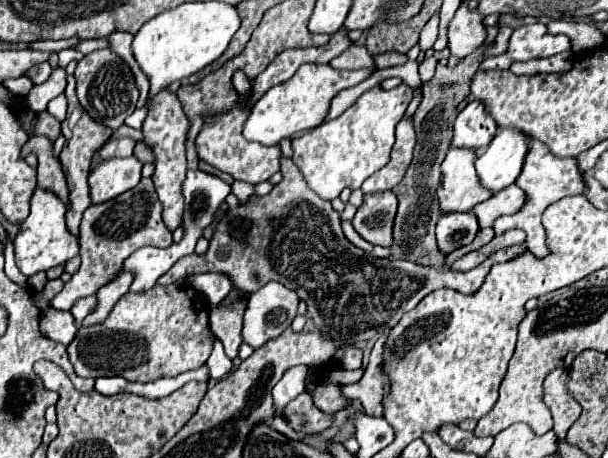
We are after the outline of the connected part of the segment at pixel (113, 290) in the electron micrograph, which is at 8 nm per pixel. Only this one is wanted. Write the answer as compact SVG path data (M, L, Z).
M123 272L117 280L101 286L101 290L97 290L97 306L95 310L83 320L83 326L95 326L97 322L105 322L105 318L109 316L109 310L113 310L113 306L117 304L117 300L127 292L129 284L131 284L131 274Z

